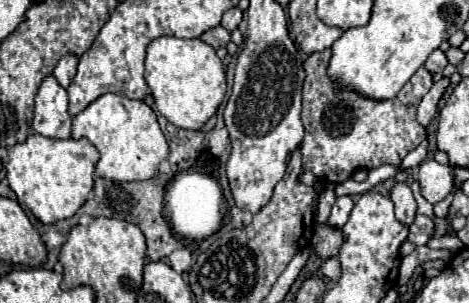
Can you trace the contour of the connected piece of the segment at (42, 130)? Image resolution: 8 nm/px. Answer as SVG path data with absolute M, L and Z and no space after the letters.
M53 74L43 78L37 98L33 130L47 138L69 138L71 116L67 114L67 92Z

